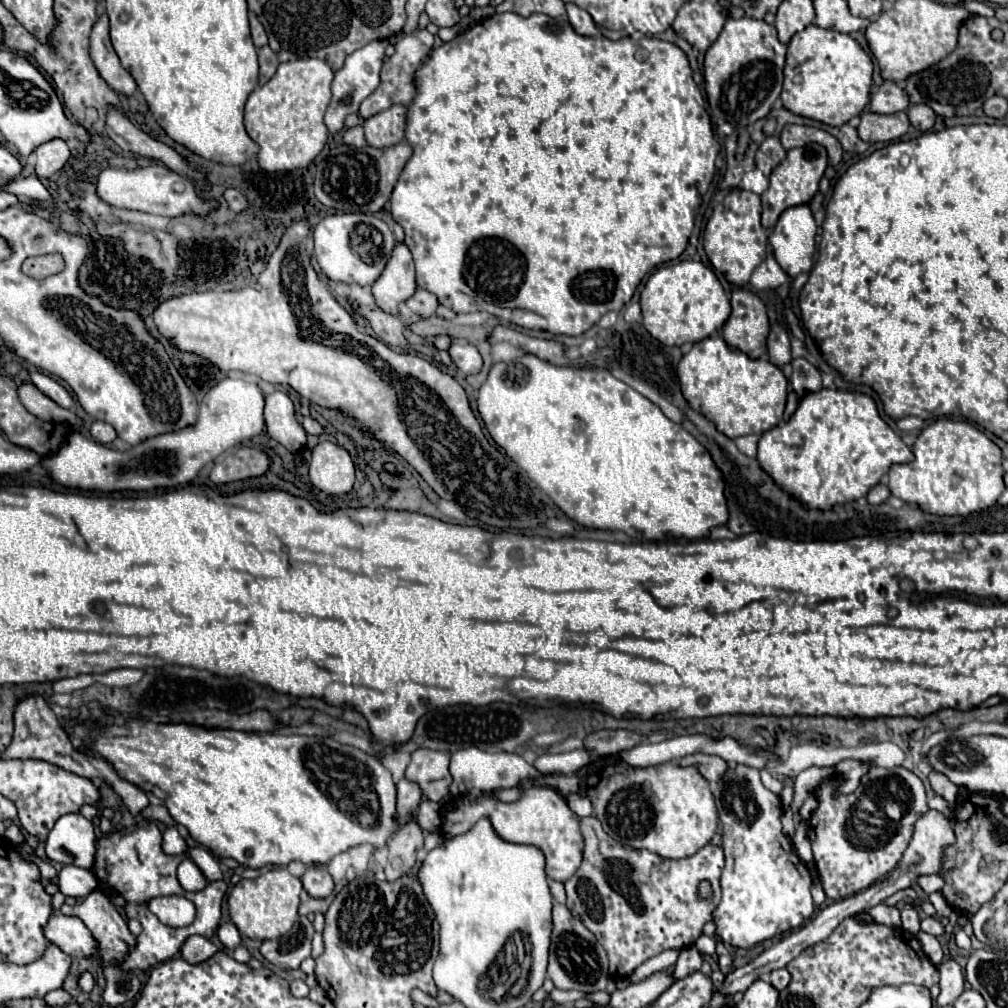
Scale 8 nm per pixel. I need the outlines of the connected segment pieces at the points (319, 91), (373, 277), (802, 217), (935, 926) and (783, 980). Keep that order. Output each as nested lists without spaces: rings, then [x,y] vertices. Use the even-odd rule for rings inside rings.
[[[300,58],[300,60],[290,60],[282,62],[276,70],[276,74],[260,88],[256,88],[246,102],[244,108],[244,124],[248,136],[260,146],[258,152],[258,162],[264,170],[268,172],[288,172],[288,170],[298,170],[306,168],[324,148],[328,140],[328,130],[324,124],[324,112],[330,102],[330,82],[332,82],[332,68],[324,64],[324,60],[316,58]]]
[[[363,212],[332,214],[314,228],[314,258],[326,278],[342,284],[372,286],[386,268],[394,246],[394,232],[388,224]]]
[[[808,204],[786,208],[780,214],[768,240],[774,248],[776,262],[790,278],[812,270],[816,230],[818,226]]]
[[[926,916],[926,918],[920,920],[920,930],[928,932],[932,936],[942,936],[944,934],[944,926],[940,924],[940,920],[936,920],[932,916]]]
[[[780,968],[780,970],[770,974],[770,982],[776,990],[784,990],[790,984],[790,972],[786,968]]]

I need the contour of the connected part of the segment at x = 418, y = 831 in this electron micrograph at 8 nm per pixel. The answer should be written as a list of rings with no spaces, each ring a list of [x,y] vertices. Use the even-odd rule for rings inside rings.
[[[408,820],[390,838],[390,858],[386,864],[386,880],[398,880],[416,864],[416,850],[424,846],[424,832],[416,820]]]

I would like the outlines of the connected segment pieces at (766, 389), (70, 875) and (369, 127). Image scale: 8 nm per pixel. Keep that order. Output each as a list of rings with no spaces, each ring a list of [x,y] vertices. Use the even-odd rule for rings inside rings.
[[[720,336],[704,338],[682,356],[678,364],[680,390],[692,410],[706,416],[728,438],[748,436],[774,428],[782,420],[788,380],[780,368],[766,360],[750,360],[744,352],[730,348]]]
[[[68,864],[58,874],[58,886],[64,896],[84,898],[84,896],[88,896],[88,892],[92,892],[92,888],[98,886],[98,880],[92,876],[90,870]]]
[[[392,106],[364,122],[366,142],[372,148],[388,148],[404,140],[406,106]]]

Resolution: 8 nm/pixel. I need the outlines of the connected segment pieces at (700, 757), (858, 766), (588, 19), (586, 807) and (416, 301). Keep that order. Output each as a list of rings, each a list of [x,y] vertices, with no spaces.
[[[696,752],[692,756],[684,756],[680,760],[680,764],[682,766],[694,764],[700,770],[700,774],[710,782],[720,782],[728,770],[728,764],[724,764],[724,760],[720,756],[708,756],[708,754],[700,754],[700,752]]]
[[[842,760],[836,764],[836,772],[838,776],[842,776],[842,786],[838,788],[836,794],[840,792],[852,792],[856,788],[856,784],[860,782],[860,776],[864,774],[864,768],[868,768],[868,762],[862,760]]]
[[[566,4],[566,10],[568,10],[568,20],[578,34],[582,34],[582,36],[598,36],[600,34],[600,28],[596,26],[596,22],[592,20],[592,16],[586,10],[578,8],[576,4]]]
[[[578,792],[568,794],[568,796],[566,796],[566,802],[568,802],[568,806],[570,806],[578,816],[590,816],[590,814],[592,814],[592,804],[590,804],[590,800],[588,800],[586,796],[578,794]]]
[[[418,288],[416,296],[412,296],[412,300],[408,300],[406,304],[408,304],[408,308],[412,312],[416,312],[422,318],[430,318],[436,312],[436,308],[438,308],[436,296],[432,296],[430,292],[424,292],[422,288]]]

